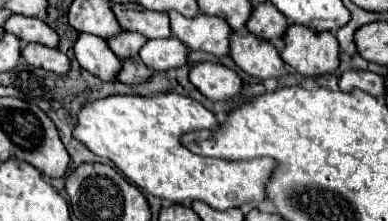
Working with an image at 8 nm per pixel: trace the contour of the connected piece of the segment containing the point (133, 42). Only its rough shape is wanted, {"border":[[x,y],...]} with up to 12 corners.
{"border":[[121,31],[107,45],[119,59],[137,57],[147,39],[137,31]]}

